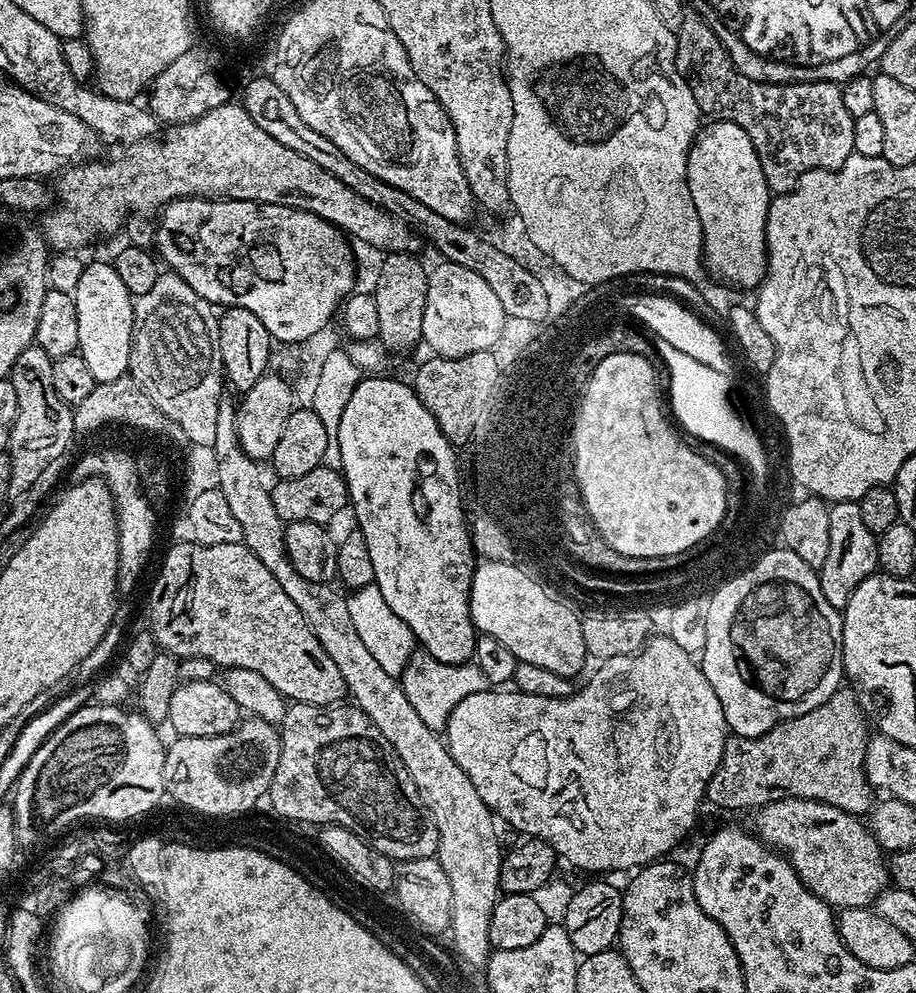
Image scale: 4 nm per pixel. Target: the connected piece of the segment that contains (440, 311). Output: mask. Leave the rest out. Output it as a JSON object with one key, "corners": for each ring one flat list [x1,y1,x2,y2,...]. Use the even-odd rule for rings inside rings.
{"corners":[[440,262,428,273,428,297,426,298,426,314,422,314,423,343,428,344,428,352,446,358,462,358,466,354,487,352,493,341,506,328,506,317,502,310,502,302,494,290,490,290,486,278,478,278,474,270,466,270,466,266]]}

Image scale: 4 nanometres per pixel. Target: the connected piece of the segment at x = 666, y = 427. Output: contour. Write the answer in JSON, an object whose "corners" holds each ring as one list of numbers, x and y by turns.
{"corners":[[611,354,599,362,597,368,593,370,588,384,582,389,582,395,575,405,576,412,574,408,574,415,570,420,570,456,574,461,574,479,579,488,580,497,593,526,599,532,599,537,604,540,604,543,611,546,617,557,626,554,639,554,640,556,672,554,675,548,691,546,692,540,699,539,703,531,708,531,710,525,715,523,720,509,726,508,726,482,723,480,718,466,710,463,706,458,696,456,695,447,689,446,688,448,687,442,689,443,689,441,687,439,680,440,681,433,679,431,672,432,673,421,666,411,665,401,663,399,660,401,660,398,662,398,662,392,655,386,655,372,646,358,640,357,638,354]]}

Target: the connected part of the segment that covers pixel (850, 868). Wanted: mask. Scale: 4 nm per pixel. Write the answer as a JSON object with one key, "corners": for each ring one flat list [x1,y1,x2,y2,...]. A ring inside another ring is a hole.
{"corners":[[786,798,764,804,755,809,753,816,756,817,753,818,751,827,755,835,768,847,775,848,777,852,787,856,800,881,818,898,832,905,833,909,867,908,875,905,876,899,889,887,886,853,860,816,851,816,848,812,838,810,838,806,802,798]]}

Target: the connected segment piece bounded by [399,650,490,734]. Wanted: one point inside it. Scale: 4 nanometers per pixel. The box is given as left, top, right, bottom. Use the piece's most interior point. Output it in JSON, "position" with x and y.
{"position":[434,688]}

